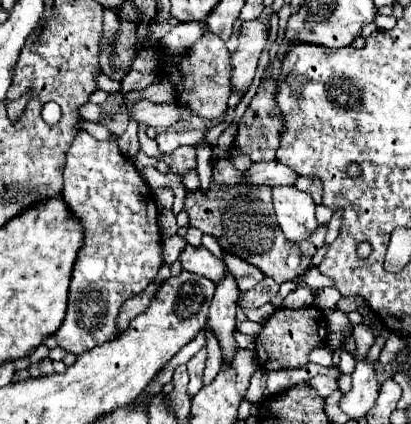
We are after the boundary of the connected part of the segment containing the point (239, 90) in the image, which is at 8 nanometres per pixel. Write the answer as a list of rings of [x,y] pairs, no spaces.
[[[261,19],[245,21],[241,27],[239,49],[231,55],[231,65],[233,65],[231,83],[235,85],[235,93],[229,97],[229,113],[233,113],[241,95],[249,89],[253,81],[259,55],[265,49],[267,35],[269,35],[269,27]]]

